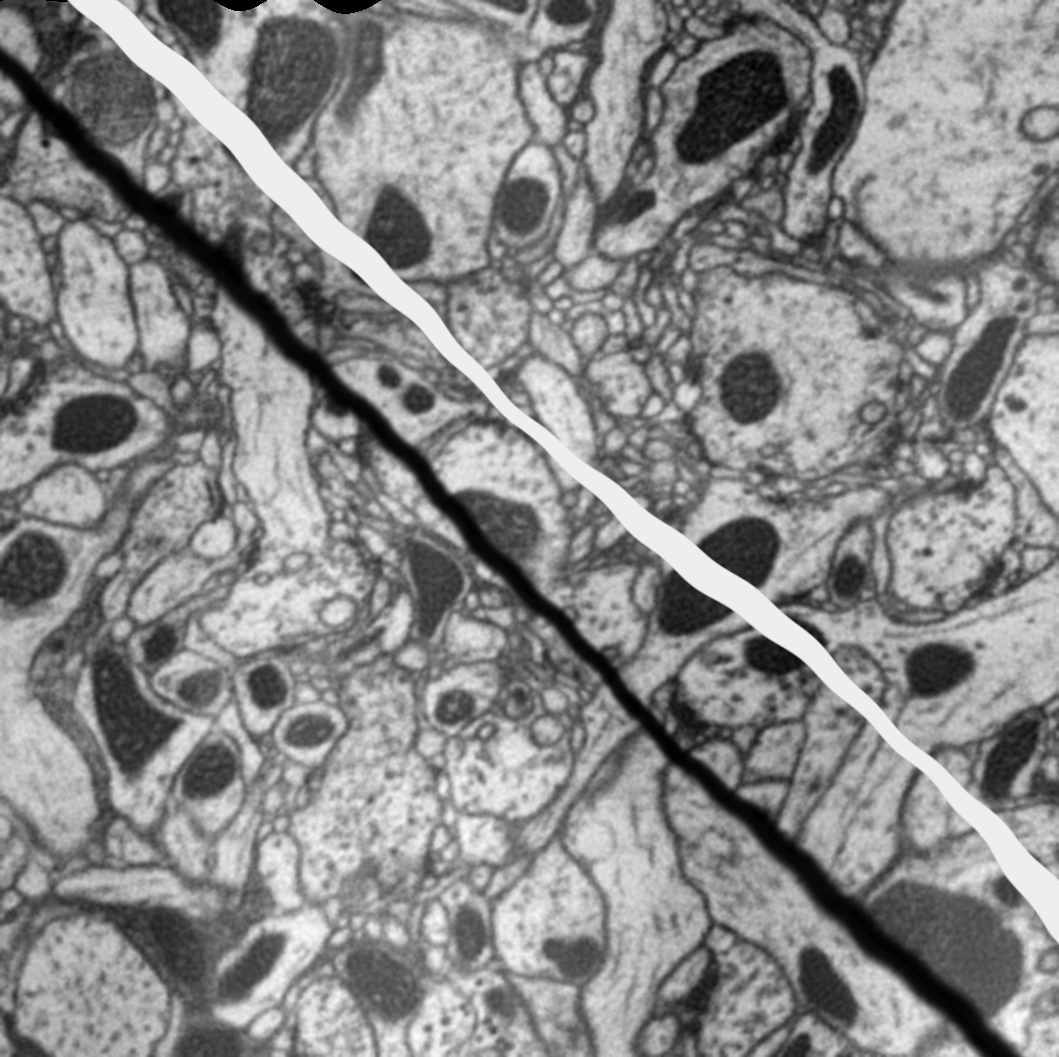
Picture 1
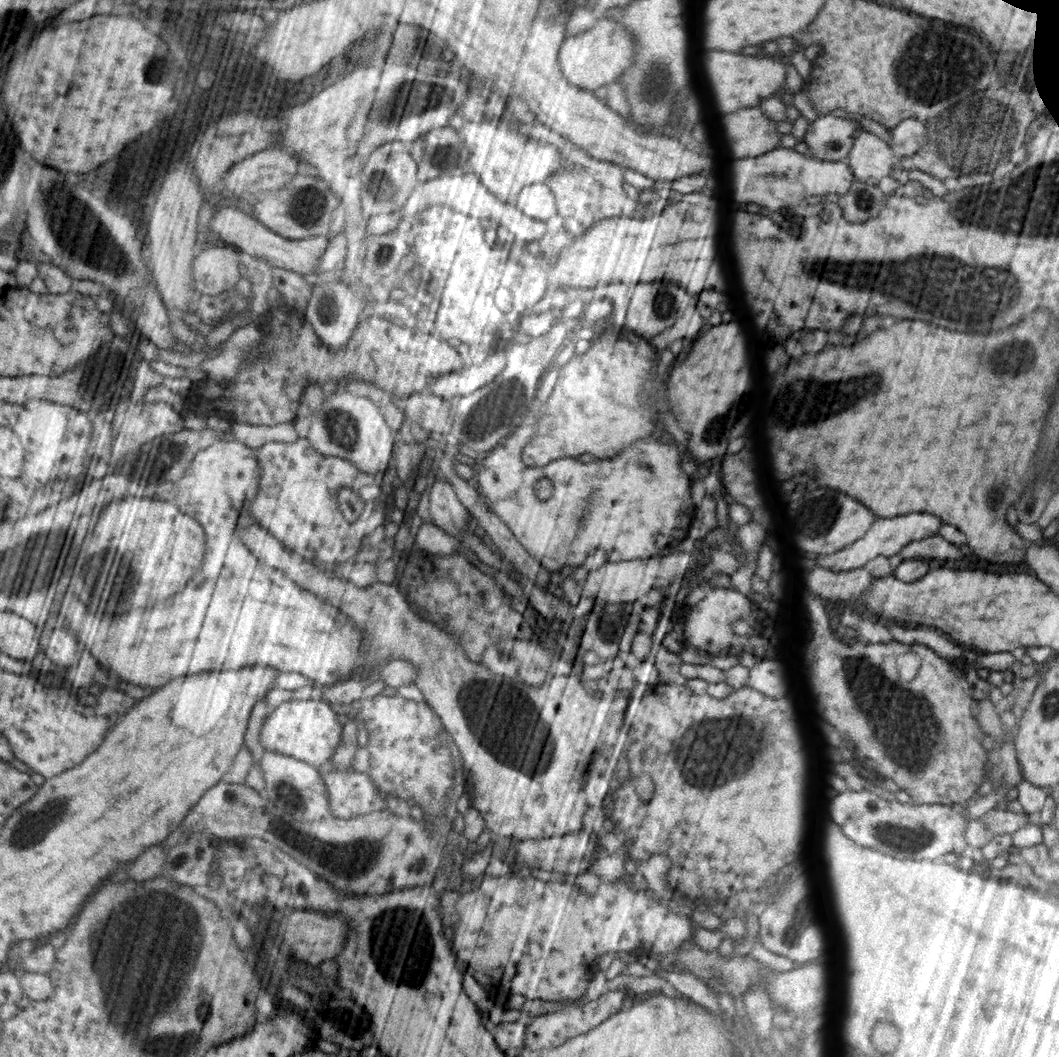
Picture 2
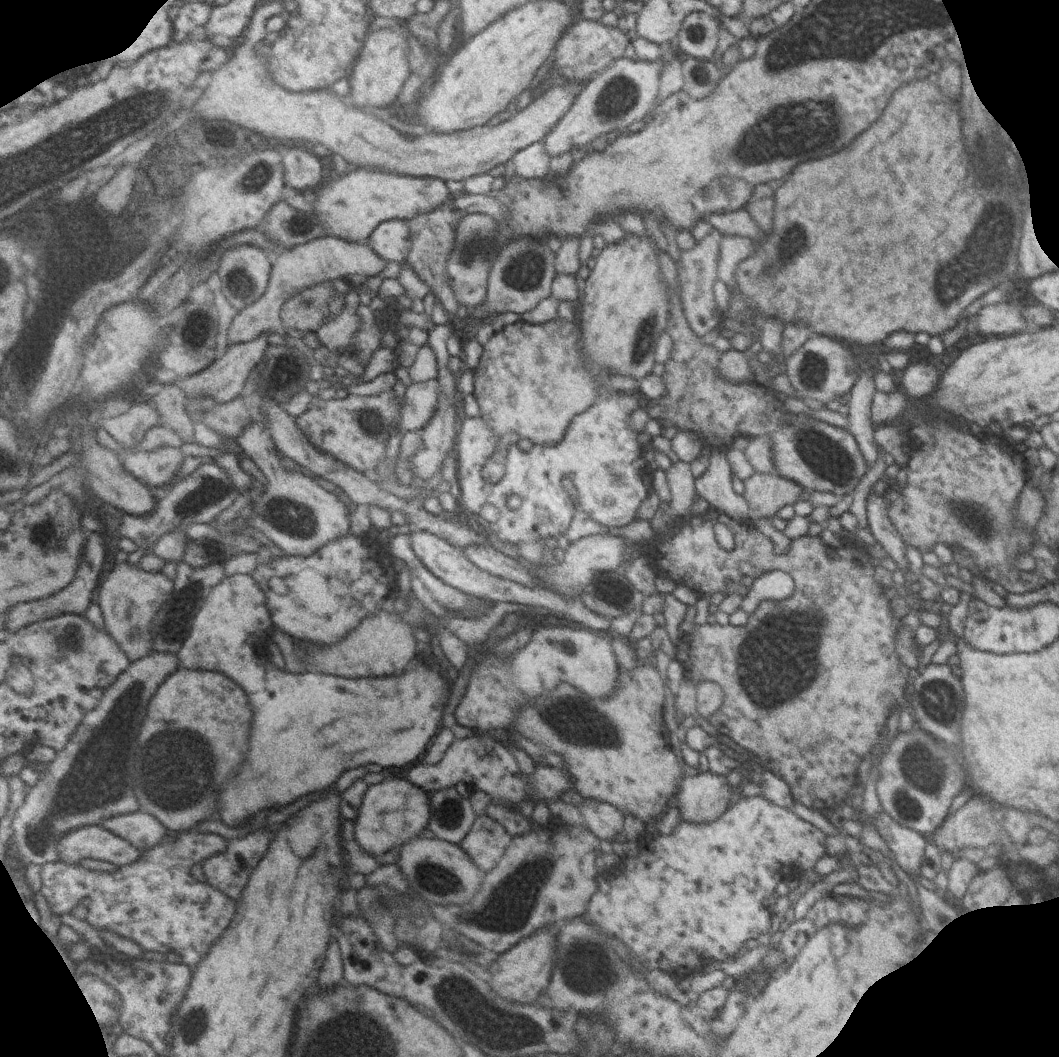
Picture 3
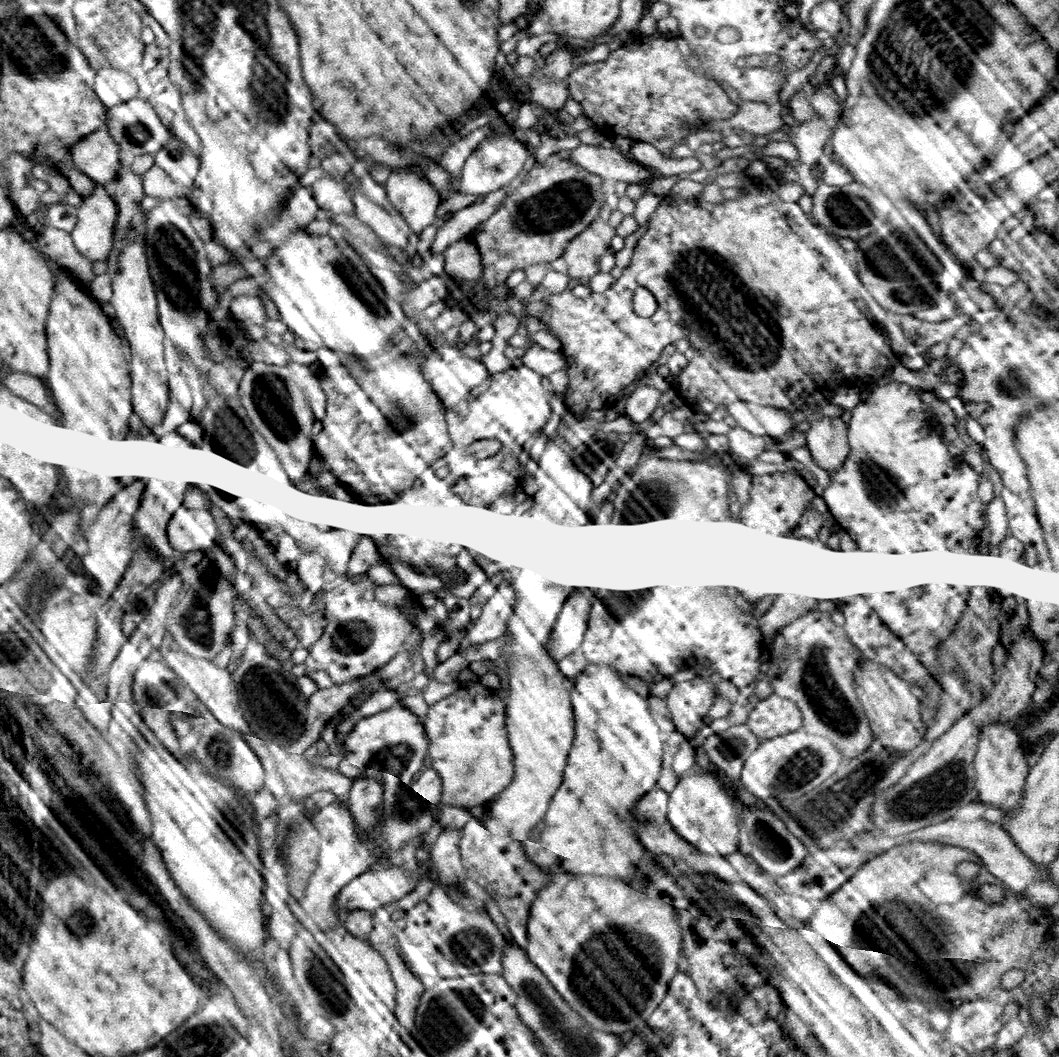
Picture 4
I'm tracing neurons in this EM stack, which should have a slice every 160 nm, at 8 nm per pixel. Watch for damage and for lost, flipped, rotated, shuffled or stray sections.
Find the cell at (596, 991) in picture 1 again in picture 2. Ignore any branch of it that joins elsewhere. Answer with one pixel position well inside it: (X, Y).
(233, 614)

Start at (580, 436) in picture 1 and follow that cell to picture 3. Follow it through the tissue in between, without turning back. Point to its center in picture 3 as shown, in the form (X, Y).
(589, 556)

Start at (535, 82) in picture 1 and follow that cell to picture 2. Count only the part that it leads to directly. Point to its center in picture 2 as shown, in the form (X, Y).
(888, 536)

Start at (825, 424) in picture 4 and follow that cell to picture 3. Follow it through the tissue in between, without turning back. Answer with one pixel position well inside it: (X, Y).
(703, 798)

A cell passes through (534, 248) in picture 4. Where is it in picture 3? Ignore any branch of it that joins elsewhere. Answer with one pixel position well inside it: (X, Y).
(822, 458)

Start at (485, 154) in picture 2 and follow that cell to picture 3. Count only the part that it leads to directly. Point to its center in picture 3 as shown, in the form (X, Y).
(350, 207)

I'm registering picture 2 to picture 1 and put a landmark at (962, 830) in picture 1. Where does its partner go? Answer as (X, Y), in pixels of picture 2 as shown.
(253, 981)

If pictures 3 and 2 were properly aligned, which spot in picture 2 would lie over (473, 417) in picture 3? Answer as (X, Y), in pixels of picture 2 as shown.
(545, 401)

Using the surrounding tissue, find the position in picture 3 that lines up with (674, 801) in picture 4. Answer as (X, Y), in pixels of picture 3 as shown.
(375, 786)

